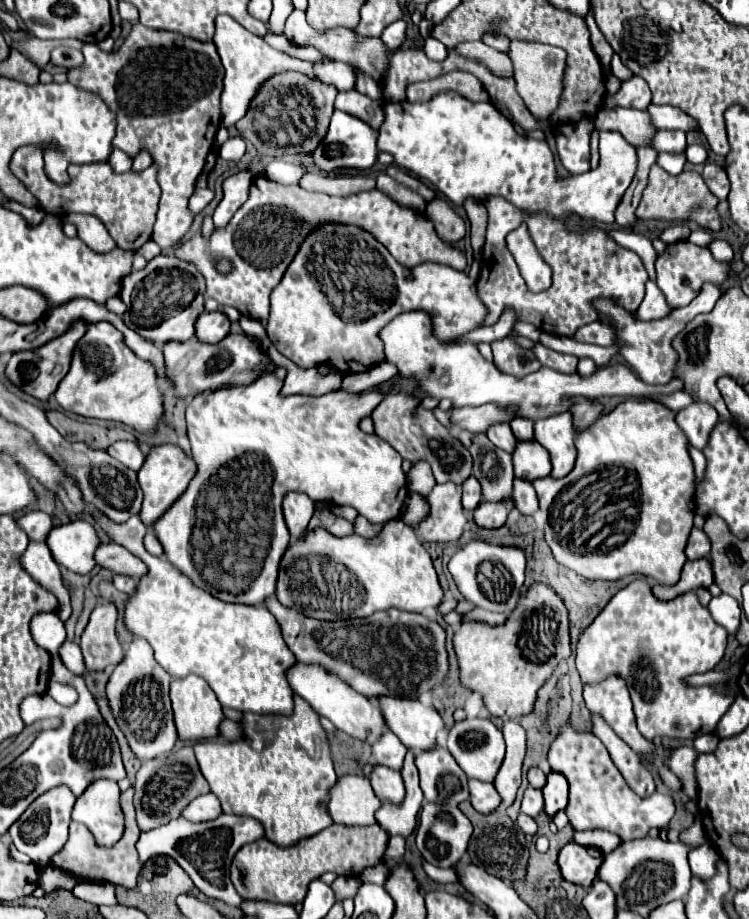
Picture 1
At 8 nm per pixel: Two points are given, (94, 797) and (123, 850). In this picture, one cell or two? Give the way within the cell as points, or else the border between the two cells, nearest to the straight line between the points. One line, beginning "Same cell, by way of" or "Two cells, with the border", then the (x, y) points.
Two cells, with the border (71, 820), (86, 825), (92, 832), (92, 835), (94, 835), (98, 845), (110, 848), (120, 840), (125, 829), (124, 816), (119, 802), (121, 793)

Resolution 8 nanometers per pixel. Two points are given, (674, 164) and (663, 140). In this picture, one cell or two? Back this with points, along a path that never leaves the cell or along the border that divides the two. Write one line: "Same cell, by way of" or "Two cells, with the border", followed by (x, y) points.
Two cells, with the border (658, 152), (669, 153), (674, 155), (681, 155), (682, 153), (685, 153)

